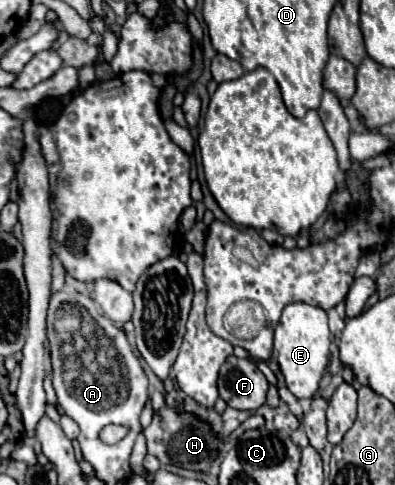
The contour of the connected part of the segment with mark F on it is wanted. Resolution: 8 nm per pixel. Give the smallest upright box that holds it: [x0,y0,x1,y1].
[218,356,268,410]

